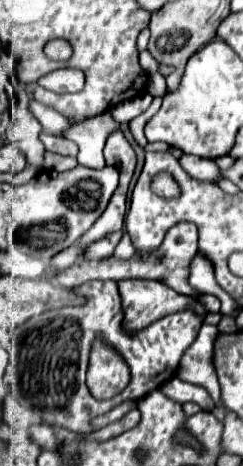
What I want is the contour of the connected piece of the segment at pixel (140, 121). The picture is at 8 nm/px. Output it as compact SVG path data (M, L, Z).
M154 97L152 101L152 105L142 113L142 115L138 115L136 119L132 119L128 125L130 125L130 131L132 131L132 135L134 135L134 139L144 139L144 125L148 123L148 119L160 109L162 104L162 97Z

